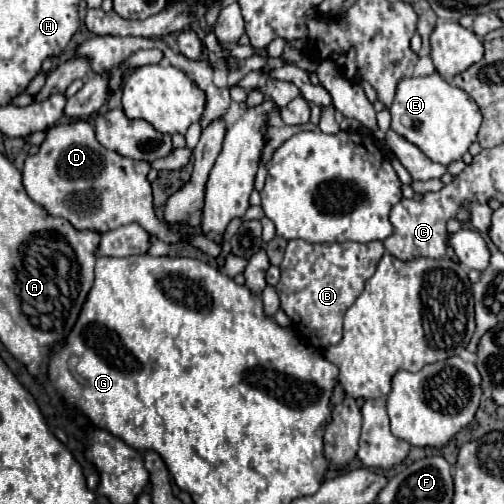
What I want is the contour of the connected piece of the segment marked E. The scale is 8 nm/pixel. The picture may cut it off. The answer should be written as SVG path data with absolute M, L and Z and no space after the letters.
M439 72L429 76L401 78L389 114L393 132L401 134L405 140L423 150L433 162L443 166L463 158L469 146L477 140L481 126L481 112L473 98L469 98L469 94L465 94L461 88L447 84Z

